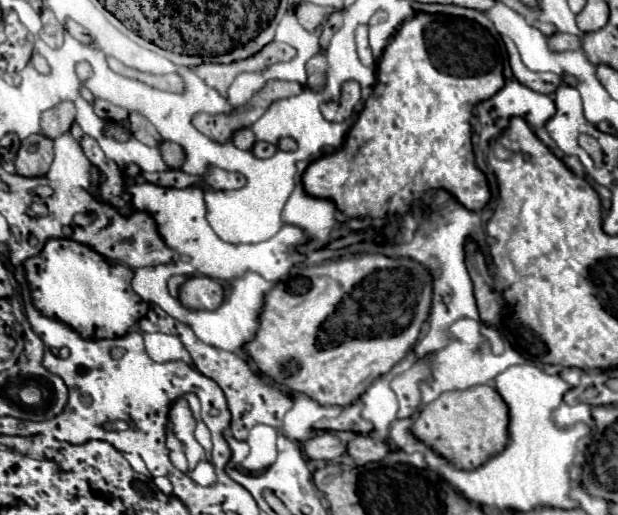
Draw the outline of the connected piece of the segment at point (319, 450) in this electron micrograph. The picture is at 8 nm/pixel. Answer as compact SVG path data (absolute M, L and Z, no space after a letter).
M324 432L302 442L302 448L304 454L312 460L334 460L346 454L346 444L332 432Z

